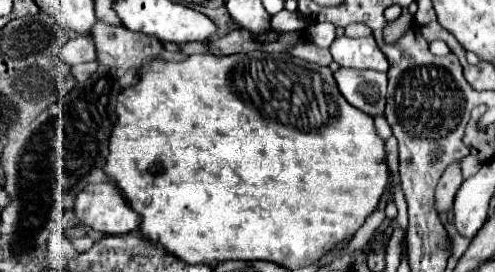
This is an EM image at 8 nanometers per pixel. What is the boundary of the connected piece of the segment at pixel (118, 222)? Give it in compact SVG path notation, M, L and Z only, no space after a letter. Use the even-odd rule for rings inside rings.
M97 183L97 185L89 185L85 187L77 199L75 199L75 211L77 217L91 229L95 231L103 231L105 235L121 235L121 233L129 233L129 231L137 231L141 225L141 217L127 207L129 201L125 197L121 197L121 191L115 189L109 183Z

